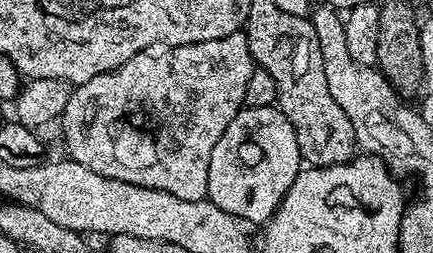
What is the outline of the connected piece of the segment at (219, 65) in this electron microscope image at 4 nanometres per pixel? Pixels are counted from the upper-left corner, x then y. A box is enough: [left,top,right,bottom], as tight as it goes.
[58,31,254,202]

